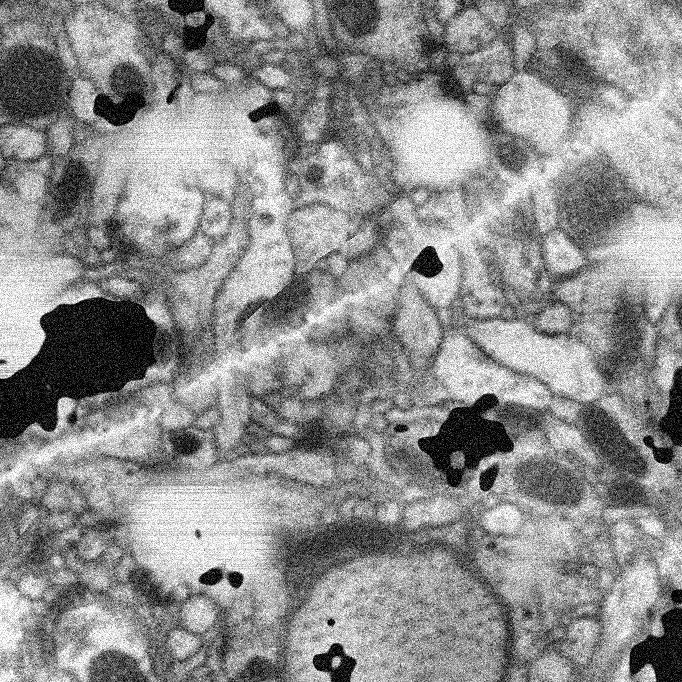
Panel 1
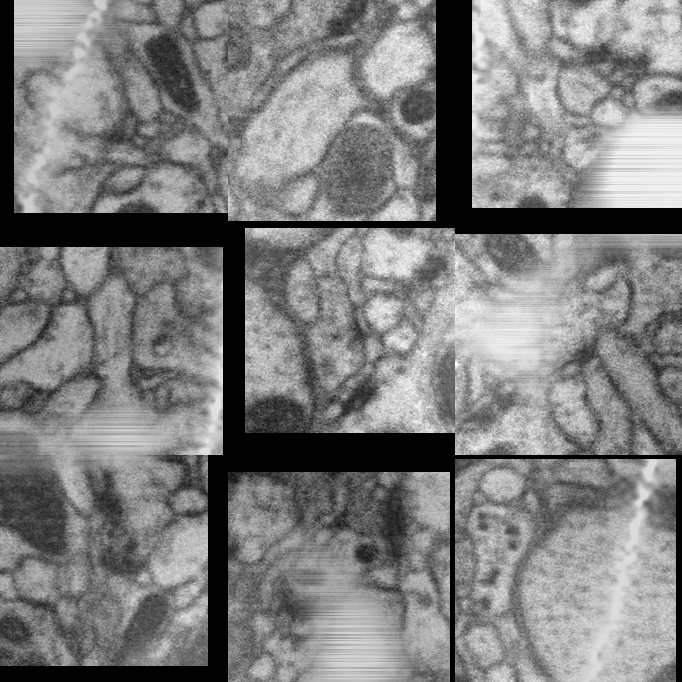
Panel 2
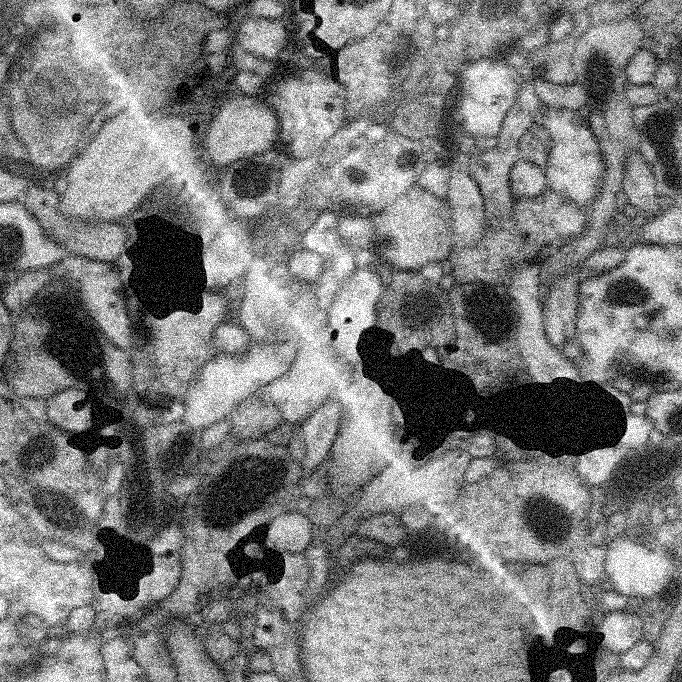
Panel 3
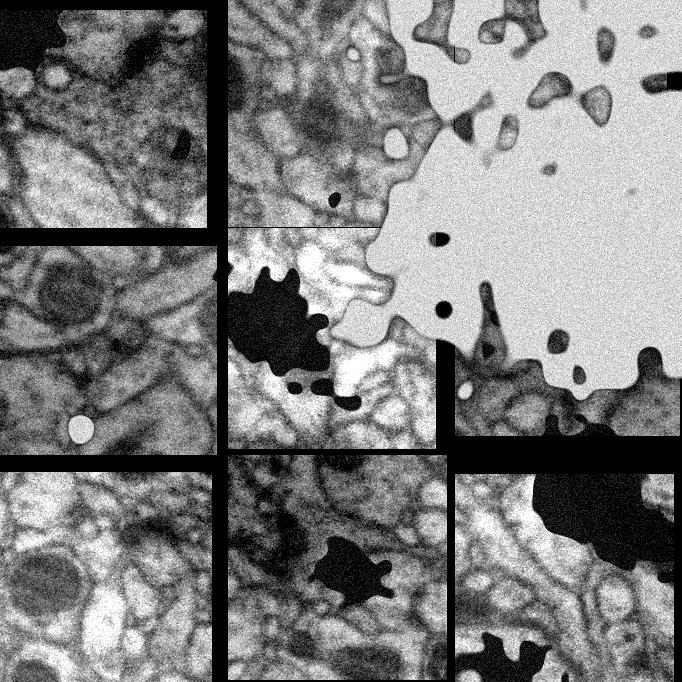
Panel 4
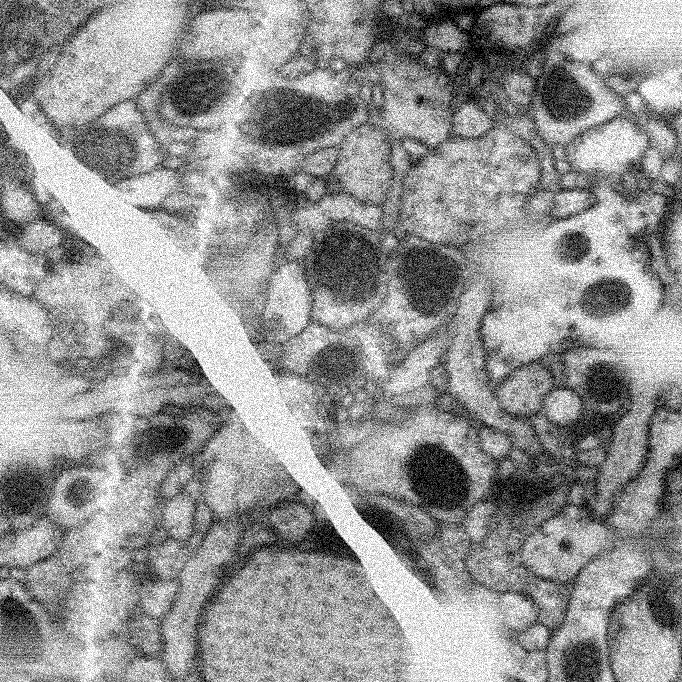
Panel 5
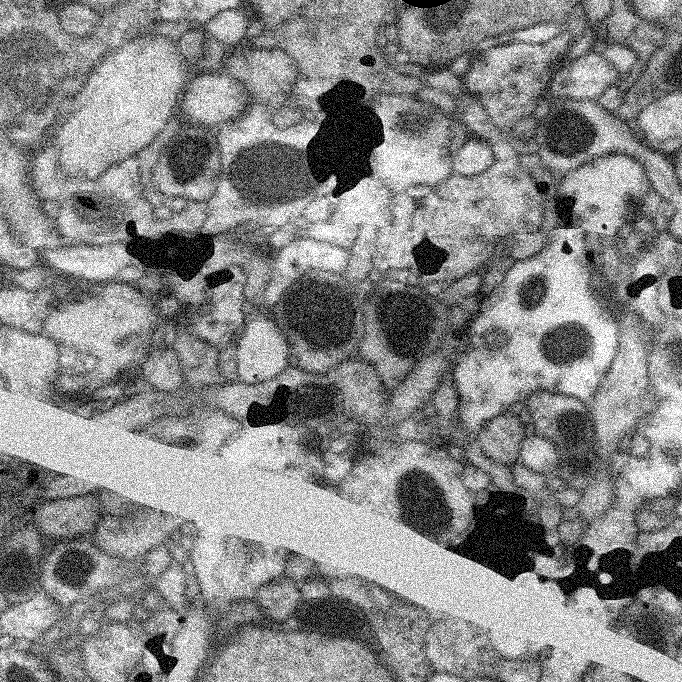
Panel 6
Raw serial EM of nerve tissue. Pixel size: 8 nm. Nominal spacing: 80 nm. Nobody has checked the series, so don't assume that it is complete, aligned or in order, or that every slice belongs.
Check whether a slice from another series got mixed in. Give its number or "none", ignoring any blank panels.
none

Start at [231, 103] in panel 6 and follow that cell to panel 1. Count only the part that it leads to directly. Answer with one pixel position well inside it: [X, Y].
[521, 104]

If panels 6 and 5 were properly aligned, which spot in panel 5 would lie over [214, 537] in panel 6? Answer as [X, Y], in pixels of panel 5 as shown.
[225, 468]

